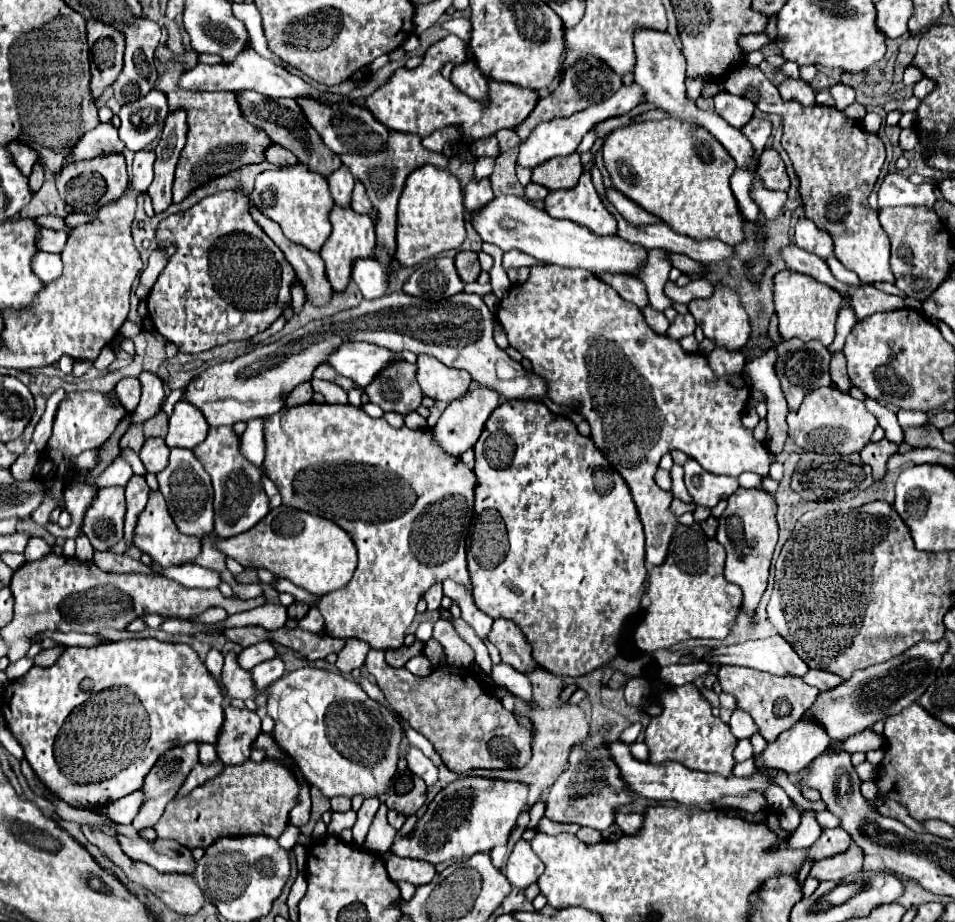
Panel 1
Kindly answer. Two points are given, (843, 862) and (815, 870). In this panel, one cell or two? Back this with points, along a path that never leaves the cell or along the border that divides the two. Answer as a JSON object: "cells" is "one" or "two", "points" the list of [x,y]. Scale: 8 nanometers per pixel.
{"cells":"one","points":[[829,866]]}

